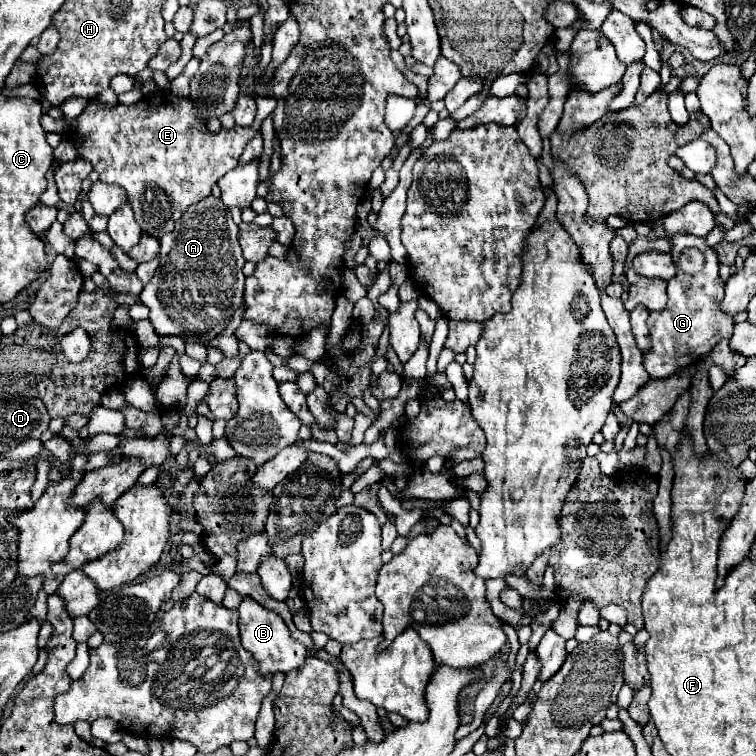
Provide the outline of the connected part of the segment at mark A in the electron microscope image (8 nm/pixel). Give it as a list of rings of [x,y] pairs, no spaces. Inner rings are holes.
[[[214,196],[194,204],[174,226],[172,232],[164,234],[160,240],[160,266],[152,280],[144,286],[140,302],[150,308],[150,322],[158,334],[180,334],[186,340],[210,342],[216,338],[230,322],[236,308],[242,304],[244,294],[244,256],[238,244],[238,226],[232,222],[230,212],[218,212],[220,204]]]

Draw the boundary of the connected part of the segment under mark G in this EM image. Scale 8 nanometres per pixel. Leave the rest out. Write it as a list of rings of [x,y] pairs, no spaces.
[[[676,234],[668,236],[668,240],[672,242],[672,258],[677,274],[676,278],[668,282],[666,308],[648,316],[652,350],[650,354],[644,354],[644,368],[650,378],[668,378],[676,374],[678,368],[694,364],[696,358],[710,354],[710,350],[720,340],[732,338],[734,328],[732,316],[720,310],[720,298],[724,298],[724,282],[718,276],[716,252],[698,236]]]

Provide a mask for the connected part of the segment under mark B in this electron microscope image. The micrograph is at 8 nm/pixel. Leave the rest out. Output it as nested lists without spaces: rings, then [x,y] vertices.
[[[244,598],[240,608],[238,608],[238,614],[240,614],[240,640],[242,640],[242,646],[260,664],[260,668],[258,668],[260,676],[274,676],[276,672],[288,674],[288,672],[298,670],[298,668],[304,666],[304,660],[308,658],[306,646],[292,638],[290,628],[284,624],[284,620],[276,612],[266,610],[258,602],[254,602],[252,598]]]

